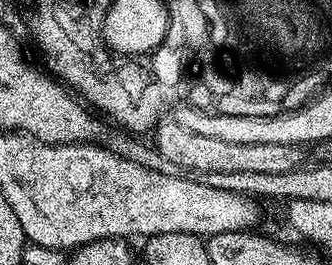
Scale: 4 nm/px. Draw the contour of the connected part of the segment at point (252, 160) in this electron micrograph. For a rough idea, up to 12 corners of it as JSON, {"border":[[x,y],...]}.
{"border":[[157,122],[154,146],[181,172],[286,173],[294,143],[242,145]]}

